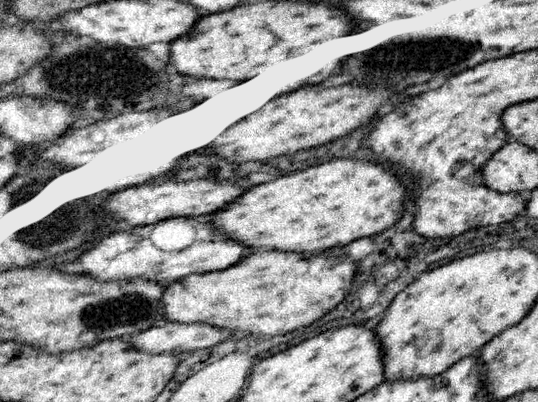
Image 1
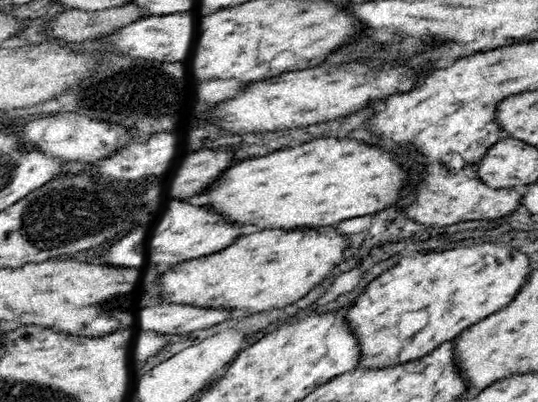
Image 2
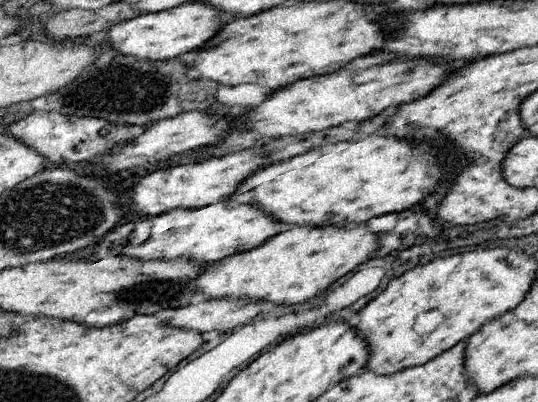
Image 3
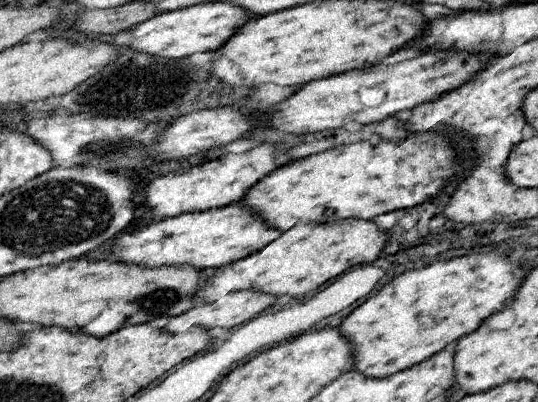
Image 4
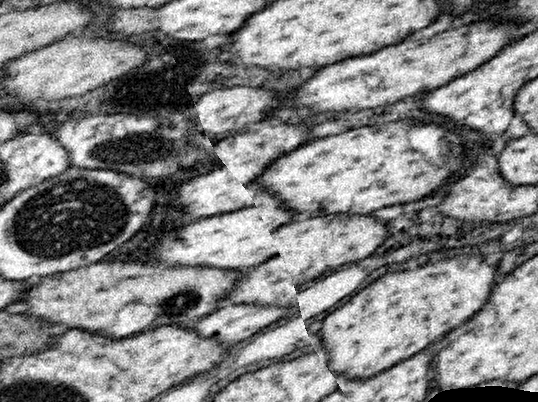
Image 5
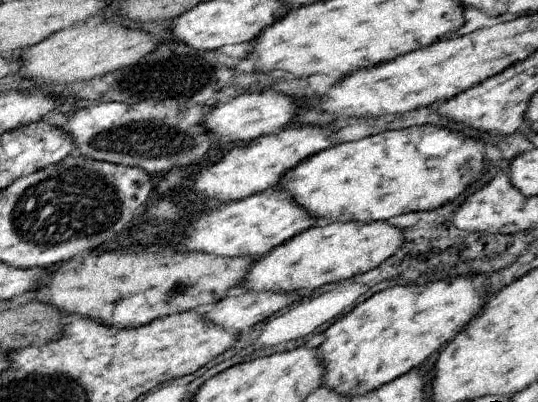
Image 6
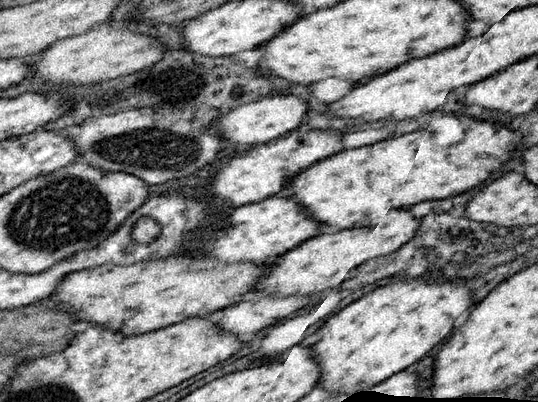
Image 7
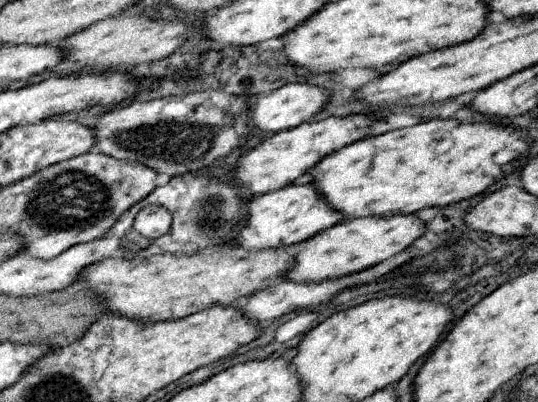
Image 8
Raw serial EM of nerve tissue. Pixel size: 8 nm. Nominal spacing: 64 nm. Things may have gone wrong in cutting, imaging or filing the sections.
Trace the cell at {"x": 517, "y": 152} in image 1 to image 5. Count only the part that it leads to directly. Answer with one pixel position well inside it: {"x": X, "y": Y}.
{"x": 529, "y": 160}

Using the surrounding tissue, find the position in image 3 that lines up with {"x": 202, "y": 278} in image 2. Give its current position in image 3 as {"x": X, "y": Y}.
{"x": 225, "y": 277}

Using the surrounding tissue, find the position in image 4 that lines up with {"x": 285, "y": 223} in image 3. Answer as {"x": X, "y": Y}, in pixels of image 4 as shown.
{"x": 268, "y": 233}

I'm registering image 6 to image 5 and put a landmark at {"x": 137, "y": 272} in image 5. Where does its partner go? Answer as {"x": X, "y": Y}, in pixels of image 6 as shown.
{"x": 132, "y": 262}

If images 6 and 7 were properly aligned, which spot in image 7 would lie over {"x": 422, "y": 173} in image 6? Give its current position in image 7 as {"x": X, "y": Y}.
{"x": 429, "y": 164}

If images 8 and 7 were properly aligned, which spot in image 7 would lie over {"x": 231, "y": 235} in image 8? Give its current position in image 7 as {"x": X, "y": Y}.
{"x": 224, "y": 244}

